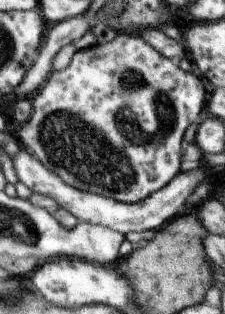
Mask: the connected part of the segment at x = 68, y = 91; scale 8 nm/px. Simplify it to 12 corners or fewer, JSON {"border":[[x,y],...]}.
{"border":[[139,35],[51,71],[20,144],[140,203],[181,172],[200,79]]}

